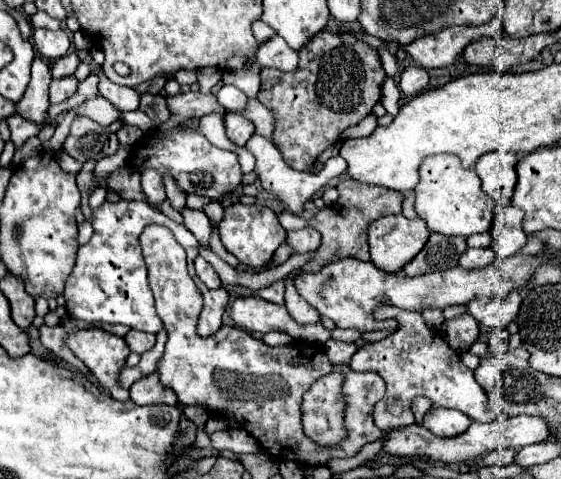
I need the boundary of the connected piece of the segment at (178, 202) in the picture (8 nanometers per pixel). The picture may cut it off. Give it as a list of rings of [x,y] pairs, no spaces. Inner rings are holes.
[[[164,177],[164,185],[166,185],[166,195],[168,195],[168,203],[178,211],[182,213],[184,211],[184,205],[186,205],[186,195],[180,191],[178,183],[172,179],[172,177]]]

